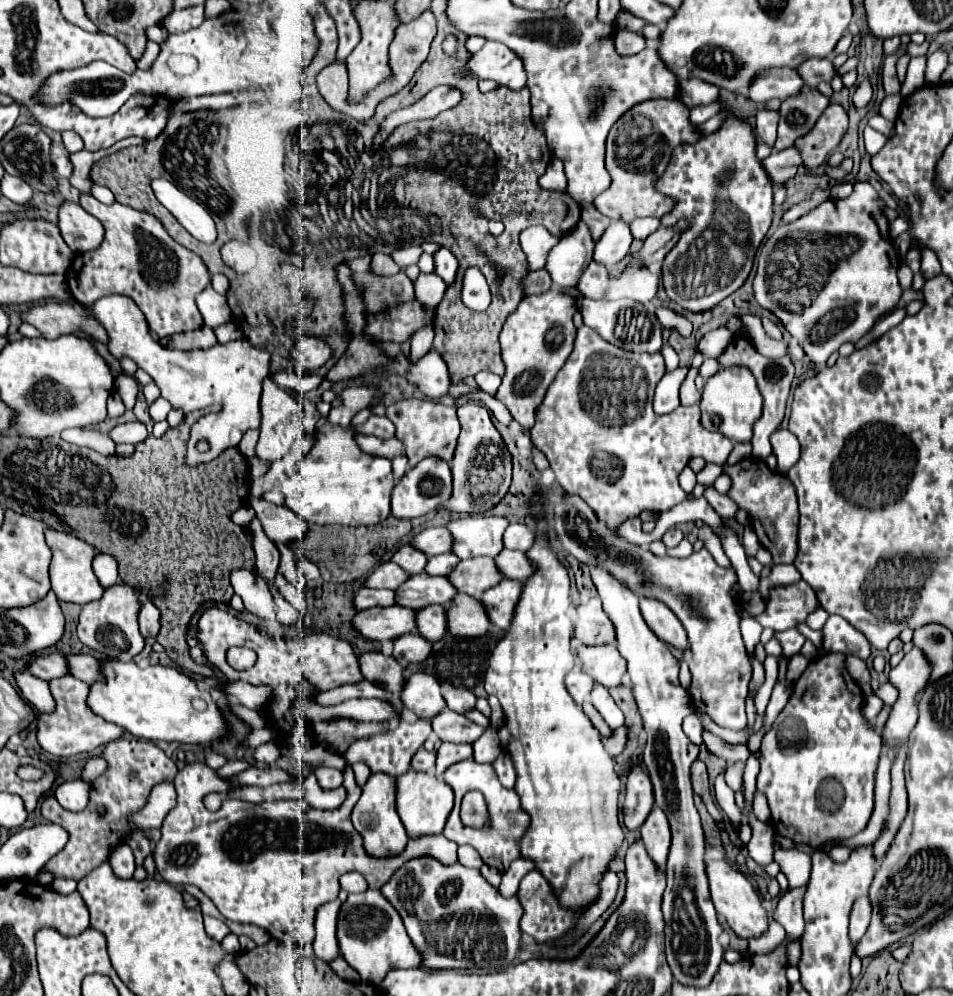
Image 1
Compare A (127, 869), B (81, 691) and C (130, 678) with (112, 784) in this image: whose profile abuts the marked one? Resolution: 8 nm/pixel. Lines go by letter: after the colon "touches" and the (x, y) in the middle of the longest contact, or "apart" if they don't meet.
A: touches (114, 849)
B: touches (111, 741)
C: touches (141, 738)

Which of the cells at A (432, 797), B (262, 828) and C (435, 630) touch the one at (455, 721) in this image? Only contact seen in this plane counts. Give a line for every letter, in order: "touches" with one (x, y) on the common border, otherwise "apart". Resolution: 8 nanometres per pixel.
A: apart
B: touches (431, 728)
C: apart

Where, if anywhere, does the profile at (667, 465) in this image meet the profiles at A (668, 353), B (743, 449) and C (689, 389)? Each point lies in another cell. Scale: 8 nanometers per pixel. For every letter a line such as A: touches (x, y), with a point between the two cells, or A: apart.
A: touches (663, 360)
B: touches (730, 452)
C: touches (688, 405)

